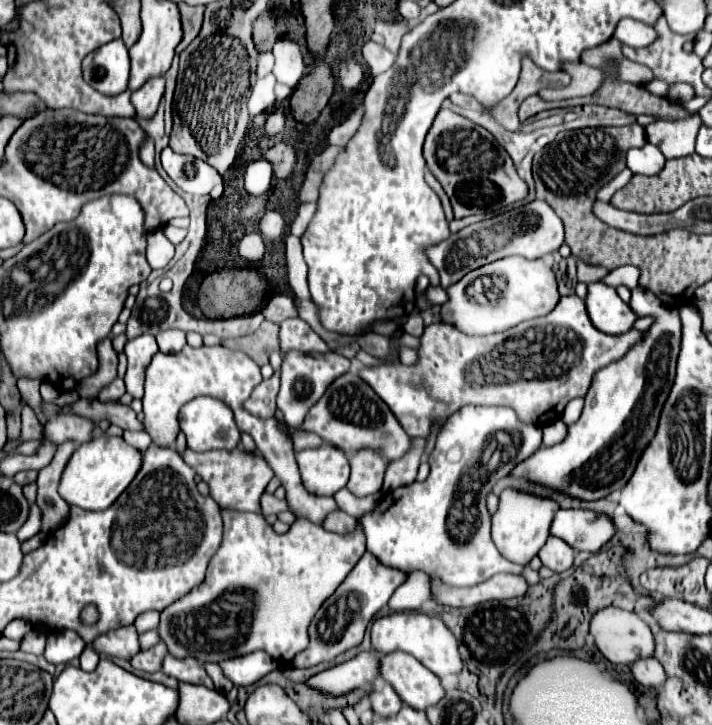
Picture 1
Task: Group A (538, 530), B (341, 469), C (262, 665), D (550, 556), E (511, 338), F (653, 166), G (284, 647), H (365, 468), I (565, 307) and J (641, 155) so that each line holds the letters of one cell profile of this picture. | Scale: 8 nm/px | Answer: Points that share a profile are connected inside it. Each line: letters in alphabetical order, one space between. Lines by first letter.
A
B
C
D
E I
F J
G
H

